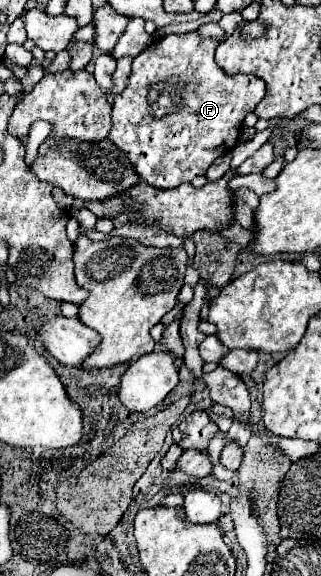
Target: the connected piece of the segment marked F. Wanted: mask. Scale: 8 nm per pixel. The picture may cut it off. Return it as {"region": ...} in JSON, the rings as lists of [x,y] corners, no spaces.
{"region":[[[195,31],[191,33],[185,33],[185,35],[167,35],[167,37],[161,37],[157,41],[153,41],[143,53],[139,53],[135,59],[133,59],[133,65],[131,65],[131,75],[129,75],[129,87],[123,89],[123,93],[119,93],[115,97],[115,103],[113,103],[113,111],[111,111],[111,119],[113,119],[113,127],[109,131],[109,139],[127,155],[127,159],[131,161],[135,173],[139,175],[141,181],[145,181],[147,185],[151,187],[157,187],[157,189],[175,189],[183,183],[189,183],[193,177],[197,175],[205,175],[205,171],[209,169],[209,165],[221,157],[221,153],[229,153],[237,141],[239,141],[239,135],[241,135],[241,129],[243,129],[243,119],[247,113],[251,113],[255,109],[255,105],[263,99],[265,95],[265,83],[255,77],[255,75],[245,75],[245,73],[239,73],[239,75],[227,75],[213,59],[213,53],[215,53],[215,47],[219,45],[217,39],[201,39]]]}

